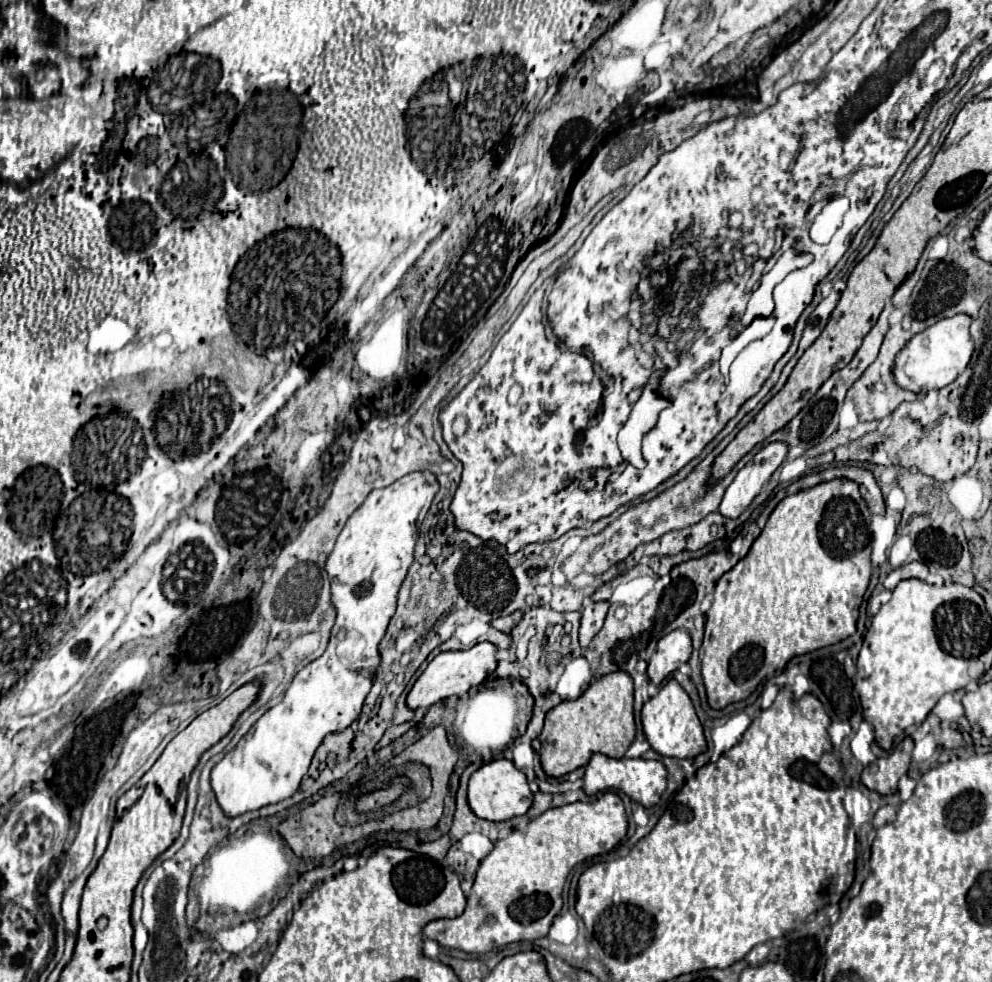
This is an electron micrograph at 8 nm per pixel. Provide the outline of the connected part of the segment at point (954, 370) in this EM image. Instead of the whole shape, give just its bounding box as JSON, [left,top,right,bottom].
[894,314,974,394]

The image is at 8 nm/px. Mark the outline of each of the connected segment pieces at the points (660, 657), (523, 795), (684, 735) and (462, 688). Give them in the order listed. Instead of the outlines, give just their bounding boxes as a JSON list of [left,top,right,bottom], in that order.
[[648,630,692,686],[468,758,532,822],[640,678,706,758],[406,642,496,710]]

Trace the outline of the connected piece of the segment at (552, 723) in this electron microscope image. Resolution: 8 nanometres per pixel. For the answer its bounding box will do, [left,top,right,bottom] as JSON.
[540,672,636,778]

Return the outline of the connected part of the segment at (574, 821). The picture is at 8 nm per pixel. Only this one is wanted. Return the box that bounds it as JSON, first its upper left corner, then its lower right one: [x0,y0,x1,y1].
[424,792,628,954]

